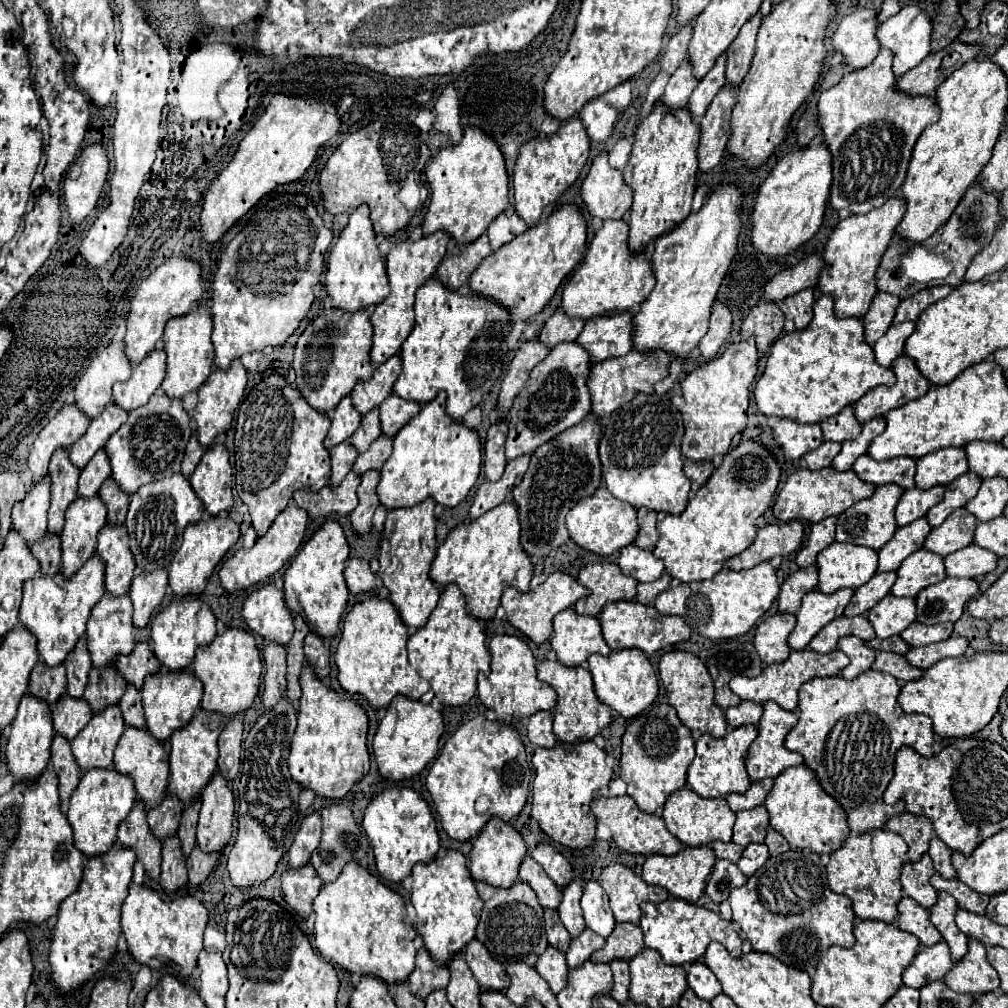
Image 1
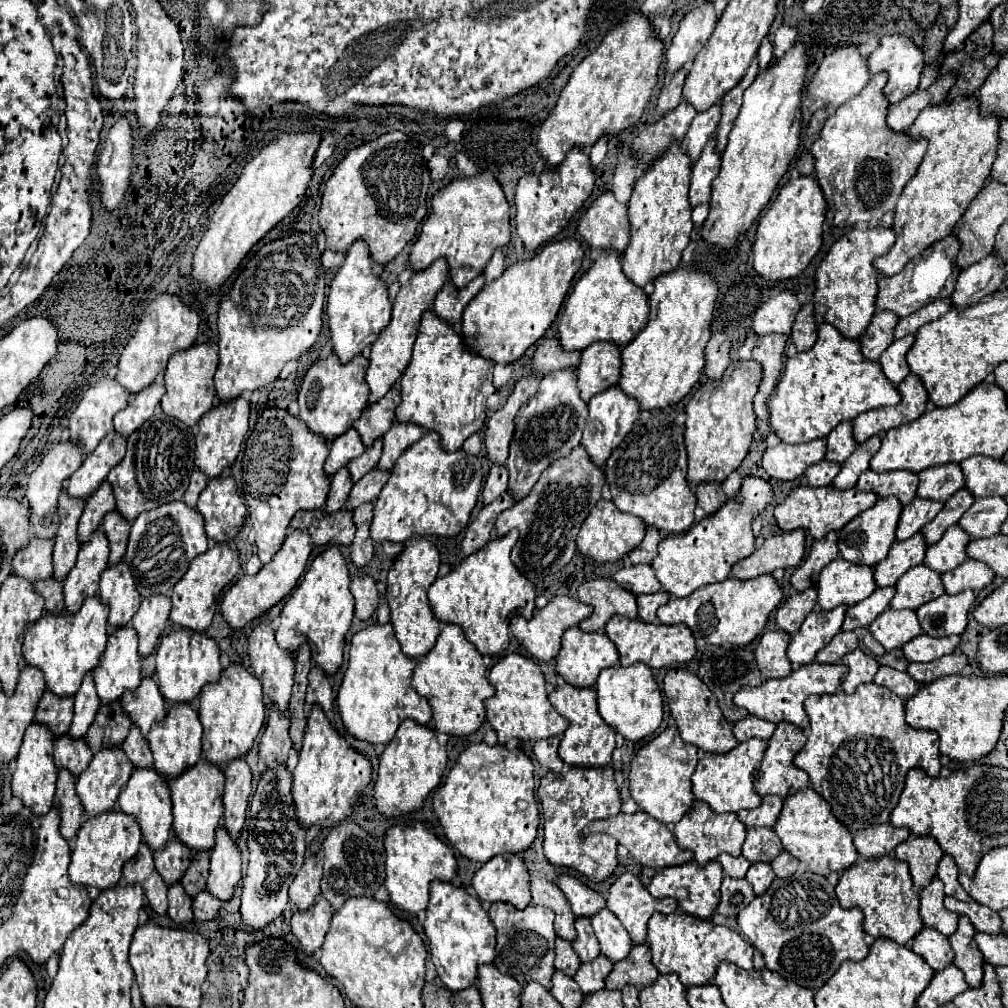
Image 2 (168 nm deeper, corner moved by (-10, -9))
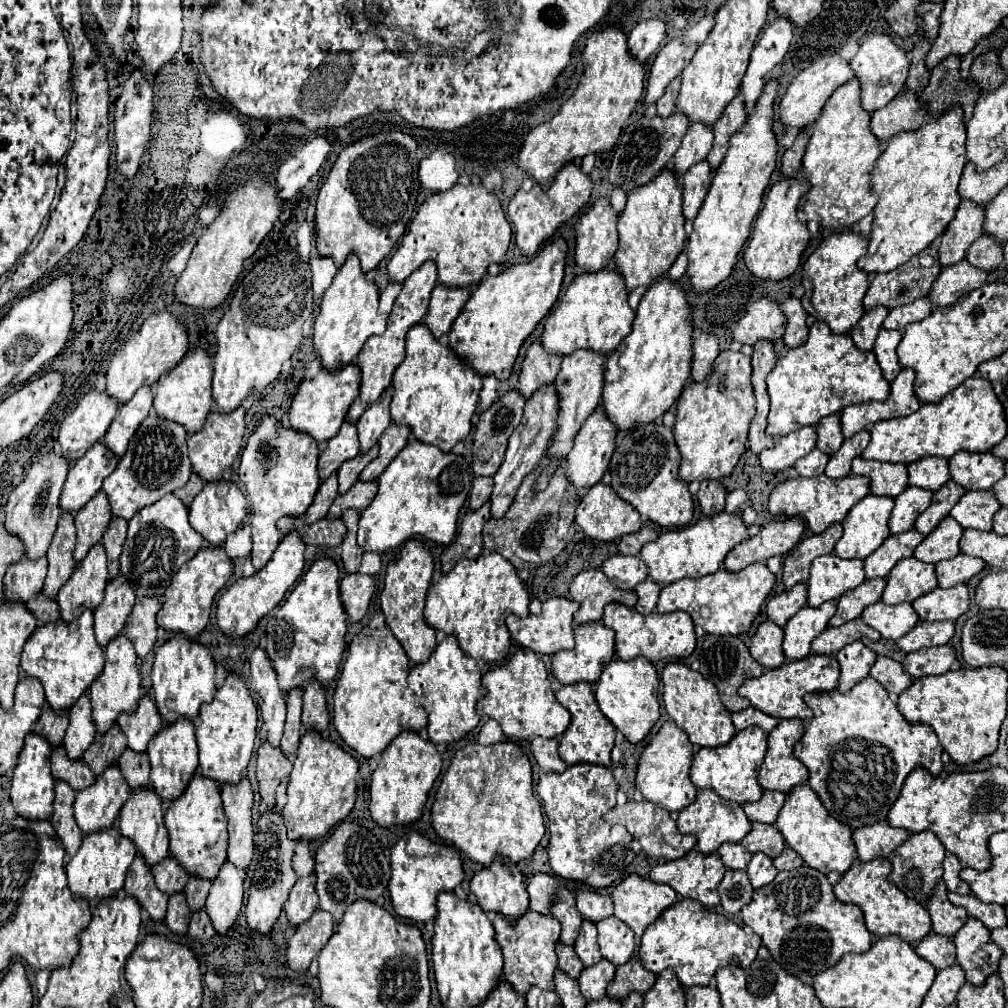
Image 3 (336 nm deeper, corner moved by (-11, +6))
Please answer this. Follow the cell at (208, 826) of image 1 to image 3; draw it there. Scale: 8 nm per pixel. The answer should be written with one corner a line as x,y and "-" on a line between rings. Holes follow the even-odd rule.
226,861
220,867
220,873
214,879
208,899
206,899
208,915
218,933
226,933
234,925
234,921
240,913
242,883
244,883
242,873
230,861

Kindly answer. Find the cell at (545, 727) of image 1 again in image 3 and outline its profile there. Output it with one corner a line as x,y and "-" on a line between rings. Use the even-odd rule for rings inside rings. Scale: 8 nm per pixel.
536,737
532,739
530,745
534,759
538,761
540,769
544,771
554,771
554,773
562,773
568,765
562,761
560,753
558,753
558,737
546,739
546,737

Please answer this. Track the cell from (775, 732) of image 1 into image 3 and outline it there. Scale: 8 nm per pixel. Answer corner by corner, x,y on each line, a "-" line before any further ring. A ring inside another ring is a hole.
800,719
780,721
768,733
768,751
758,773
762,789
776,789
788,793
794,785
808,781
808,771
792,755
794,745
802,739
804,725

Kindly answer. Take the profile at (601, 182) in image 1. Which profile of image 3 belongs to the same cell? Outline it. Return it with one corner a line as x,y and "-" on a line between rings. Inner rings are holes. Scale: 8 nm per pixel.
602,197
586,213
580,215
576,225
576,273
584,271
600,271
610,265
614,253
618,249
618,213
612,209
610,199

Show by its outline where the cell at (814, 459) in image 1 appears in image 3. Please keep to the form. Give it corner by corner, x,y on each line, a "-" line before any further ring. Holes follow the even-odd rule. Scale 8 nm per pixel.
814,449
806,457
798,459
794,465
796,465
796,469
802,477
818,477
818,475
824,473
828,461
830,461
830,455
820,453
820,449

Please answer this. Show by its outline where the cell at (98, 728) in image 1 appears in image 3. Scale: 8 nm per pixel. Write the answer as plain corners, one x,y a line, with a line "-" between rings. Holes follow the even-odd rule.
108,765
100,775
96,775
96,781
88,789
80,789
76,795
74,813
82,833
112,827
128,795
128,781
124,781
120,765

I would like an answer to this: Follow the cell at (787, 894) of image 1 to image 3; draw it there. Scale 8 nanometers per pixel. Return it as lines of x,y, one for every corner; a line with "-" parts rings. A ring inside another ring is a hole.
808,865
792,871
780,871
772,883
756,889
752,901
742,909
742,921
762,937
762,945
770,949
776,963
806,983
810,983
818,973
836,965
844,953
864,953
872,945
872,935
864,925
860,907
838,901
832,885
826,881
826,875

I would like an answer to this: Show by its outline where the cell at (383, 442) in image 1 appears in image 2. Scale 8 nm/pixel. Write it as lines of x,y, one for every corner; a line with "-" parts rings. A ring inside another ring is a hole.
377,468
373,472
369,472
369,474
365,474
351,488
349,498
347,498
345,506
343,506
343,510
355,510
357,506
361,506
365,502
375,502
377,496
379,496
379,492
381,492
381,488
387,482
387,478
389,478
389,472
379,472

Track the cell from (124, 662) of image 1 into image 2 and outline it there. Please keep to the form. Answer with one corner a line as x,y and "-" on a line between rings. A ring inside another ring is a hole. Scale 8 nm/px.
143,678
141,686
135,692
125,692
121,698
121,706
143,736
147,736
151,724
163,720
167,712
163,698
159,696
155,678

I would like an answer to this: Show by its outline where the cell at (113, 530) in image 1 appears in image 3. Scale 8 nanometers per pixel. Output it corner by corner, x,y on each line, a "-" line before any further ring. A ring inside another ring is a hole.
118,575
108,581
104,601
94,611
96,639
102,647
106,647
110,639
120,635
124,621
128,619
134,607
134,601
136,601
134,589
128,585
128,581
124,581
124,575

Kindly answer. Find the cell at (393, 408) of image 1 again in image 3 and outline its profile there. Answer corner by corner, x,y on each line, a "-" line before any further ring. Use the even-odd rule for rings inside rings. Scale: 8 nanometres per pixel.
390,423
378,441
378,445
380,445
378,457
366,465
366,469
360,473
360,479
362,481
376,479
390,465
390,461
404,449
410,435
412,435
412,429
408,429
408,425

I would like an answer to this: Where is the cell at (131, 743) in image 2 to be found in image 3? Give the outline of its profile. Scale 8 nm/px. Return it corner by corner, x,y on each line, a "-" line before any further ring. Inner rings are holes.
124,749
118,763
120,763
120,769
122,769
122,773
132,789
150,783
150,761
148,761
146,751
136,753
132,749

